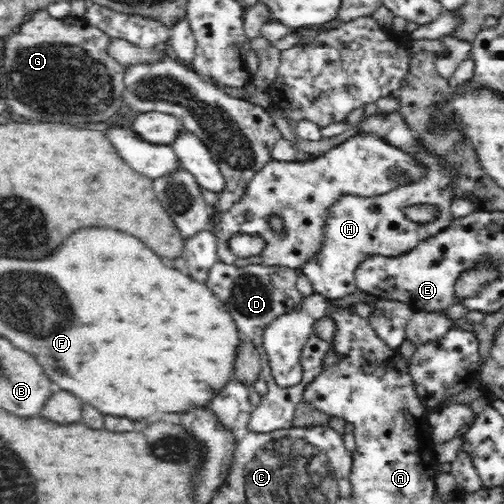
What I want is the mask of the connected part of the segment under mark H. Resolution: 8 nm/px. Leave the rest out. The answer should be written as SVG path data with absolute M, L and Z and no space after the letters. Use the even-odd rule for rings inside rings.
M378 112L364 116L356 126L358 132L373 132L379 134L386 142L401 147L403 152L414 156L414 160L426 170L424 178L417 177L408 184L400 184L380 196L364 198L346 195L336 201L330 209L330 216L325 224L326 244L316 259L304 266L302 273L311 281L317 294L328 300L342 299L356 292L356 270L366 262L366 258L380 256L396 258L414 249L422 240L430 239L444 231L452 223L450 204L454 199L452 192L452 175L444 169L442 159L432 154L428 148L418 148L418 140L402 118L400 113ZM412 205L430 205L436 209L434 220L414 222L408 217Z

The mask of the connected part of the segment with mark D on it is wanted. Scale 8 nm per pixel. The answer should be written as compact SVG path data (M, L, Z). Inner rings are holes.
M219 261L210 268L208 288L226 304L238 332L253 340L255 347L265 360L266 354L262 346L264 329L276 318L294 311L303 300L303 295L296 288L297 275L294 269L282 266L249 265L236 267Z

